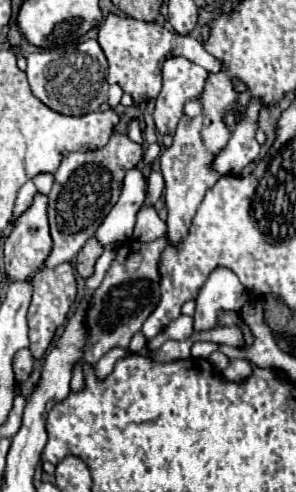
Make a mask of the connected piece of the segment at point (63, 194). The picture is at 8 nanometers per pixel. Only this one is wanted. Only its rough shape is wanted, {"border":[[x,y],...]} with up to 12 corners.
{"border":[[114,132],[68,154],[48,194],[52,254],[70,262],[144,148]]}

